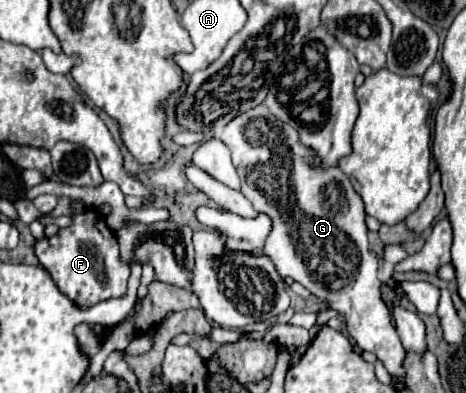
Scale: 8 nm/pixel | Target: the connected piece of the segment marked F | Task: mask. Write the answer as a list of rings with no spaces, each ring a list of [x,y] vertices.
[[[85,207],[83,211],[69,217],[69,227],[59,229],[53,237],[37,239],[35,243],[35,255],[39,257],[41,265],[51,273],[61,293],[67,295],[81,309],[87,309],[109,297],[125,295],[129,265],[121,259],[115,233],[109,231],[107,223],[95,209]]]

